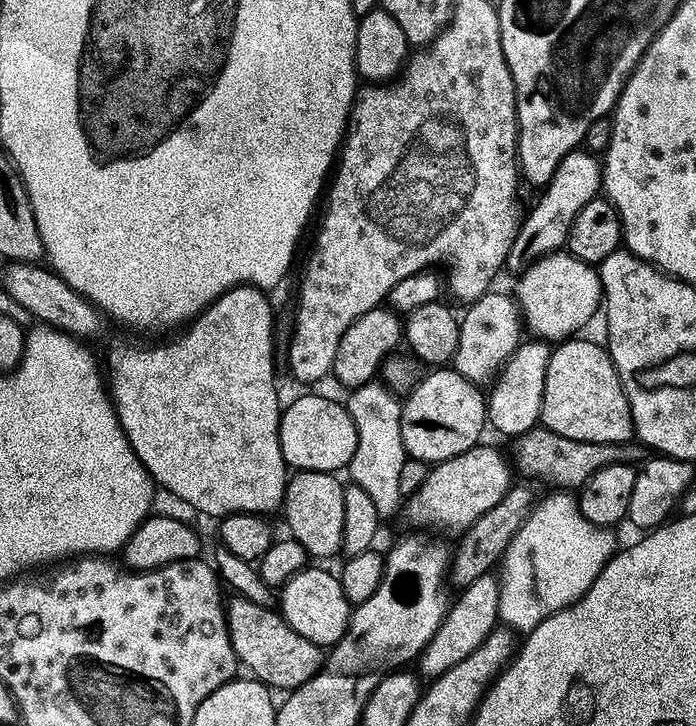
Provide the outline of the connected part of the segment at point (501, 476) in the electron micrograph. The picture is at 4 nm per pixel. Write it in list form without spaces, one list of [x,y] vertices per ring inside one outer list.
[[[484,447],[471,448],[454,458],[443,460],[441,464],[429,467],[428,476],[422,482],[422,486],[417,492],[407,497],[402,508],[403,515],[408,515],[408,520],[414,527],[457,528],[457,530],[463,530],[478,518],[482,518],[482,514],[486,514],[486,510],[498,506],[498,502],[510,488],[510,484],[508,484],[508,468],[510,472],[510,464],[505,457],[505,461],[500,457],[498,449]]]

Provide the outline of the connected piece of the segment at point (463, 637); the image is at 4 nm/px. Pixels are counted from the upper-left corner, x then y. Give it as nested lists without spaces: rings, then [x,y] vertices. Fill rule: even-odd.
[[[489,574],[478,578],[461,592],[464,593],[457,600],[455,597],[451,601],[448,612],[444,615],[444,621],[438,626],[438,630],[434,630],[430,642],[426,642],[426,646],[420,651],[418,663],[421,677],[435,678],[450,670],[450,666],[458,666],[458,662],[469,656],[484,641],[484,637],[497,627],[500,597],[495,575]]]

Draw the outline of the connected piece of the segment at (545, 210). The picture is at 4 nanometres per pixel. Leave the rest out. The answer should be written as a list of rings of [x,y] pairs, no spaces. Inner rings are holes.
[[[577,150],[567,152],[558,162],[554,174],[548,184],[543,185],[540,201],[532,208],[532,213],[523,217],[514,242],[508,251],[507,267],[523,270],[532,263],[534,257],[539,258],[547,253],[563,249],[566,244],[568,227],[574,222],[578,210],[586,206],[586,202],[597,199],[601,195],[604,183],[602,164],[591,151]]]

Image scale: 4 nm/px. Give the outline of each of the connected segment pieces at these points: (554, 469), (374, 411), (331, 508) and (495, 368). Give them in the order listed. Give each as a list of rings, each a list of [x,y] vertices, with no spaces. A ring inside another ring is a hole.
[[[543,426],[534,427],[529,432],[515,437],[513,444],[516,445],[512,448],[510,460],[515,471],[517,468],[522,475],[529,476],[532,480],[553,484],[551,487],[556,490],[579,490],[584,487],[592,475],[602,470],[603,467],[639,461],[641,459],[640,452],[642,453],[641,445],[636,442],[627,444],[582,442],[574,438],[566,438]]]
[[[372,381],[368,384],[364,384],[361,387],[353,389],[345,399],[344,405],[350,414],[352,420],[355,422],[356,433],[359,436],[359,440],[355,446],[354,458],[351,459],[350,464],[347,467],[347,473],[350,474],[349,479],[356,485],[362,486],[362,490],[366,491],[366,494],[370,496],[374,501],[375,509],[377,510],[381,521],[388,521],[388,518],[392,517],[396,512],[399,513],[402,497],[400,494],[401,488],[401,474],[402,466],[408,459],[407,452],[402,446],[401,436],[401,401],[387,385],[377,381]]]
[[[296,470],[284,485],[282,513],[288,523],[291,539],[304,547],[309,557],[324,560],[341,551],[342,510],[344,509],[344,484],[336,481],[331,472],[306,472]]]
[[[511,295],[504,296],[497,304],[477,303],[474,310],[460,325],[459,346],[454,357],[454,368],[477,386],[491,383],[500,372],[502,362],[508,360],[521,339],[522,317]]]

